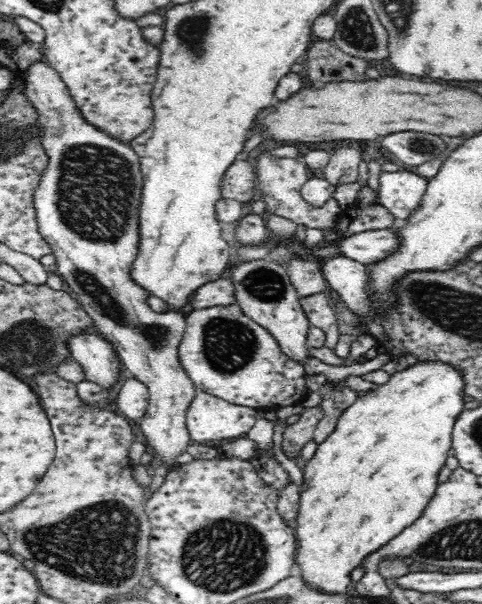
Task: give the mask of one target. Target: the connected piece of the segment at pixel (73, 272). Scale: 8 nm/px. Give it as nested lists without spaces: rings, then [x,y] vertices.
[[[45,60],[31,61],[19,83],[23,93],[39,113],[38,124],[43,126],[40,143],[49,155],[48,170],[41,179],[39,188],[35,190],[35,213],[39,231],[53,249],[51,254],[55,256],[57,273],[77,293],[78,301],[89,316],[93,317],[95,326],[114,344],[130,377],[148,387],[150,402],[145,415],[139,419],[139,427],[147,439],[147,448],[152,456],[170,469],[177,464],[175,458],[186,452],[188,445],[192,443],[186,427],[186,413],[197,389],[178,359],[178,348],[186,329],[187,314],[173,316],[153,311],[147,302],[151,298],[151,290],[139,285],[131,273],[141,248],[139,208],[144,175],[139,157],[129,144],[98,130],[83,116],[79,116],[65,81]]]

